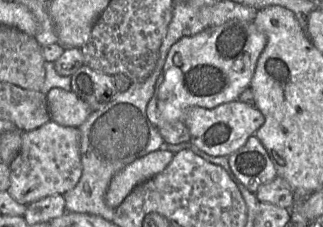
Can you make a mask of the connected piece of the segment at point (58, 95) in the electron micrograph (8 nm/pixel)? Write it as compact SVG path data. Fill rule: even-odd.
M52 88L47 93L51 120L62 126L79 127L93 112L72 90Z

